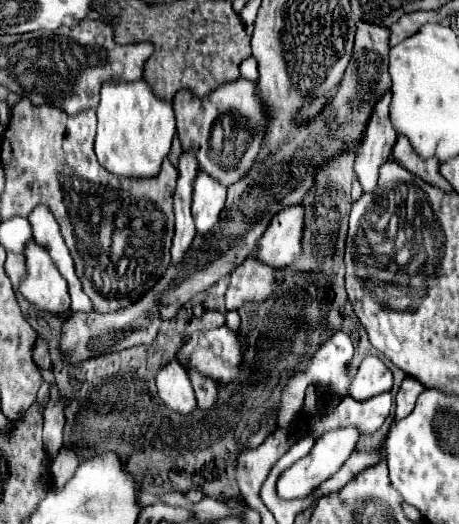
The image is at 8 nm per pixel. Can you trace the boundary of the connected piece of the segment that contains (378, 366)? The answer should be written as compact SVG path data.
M367 355L357 369L349 395L357 401L365 401L379 393L391 391L391 387L393 387L393 375L389 367L377 355Z

